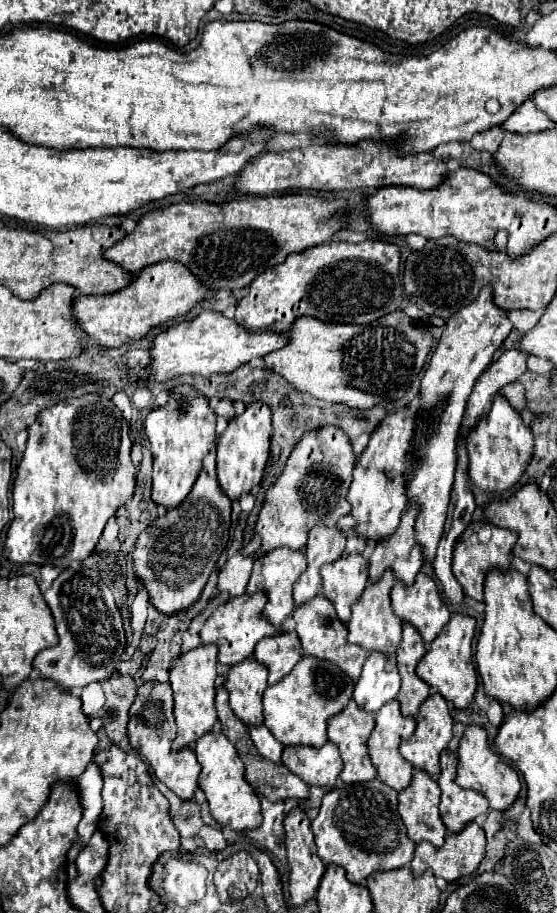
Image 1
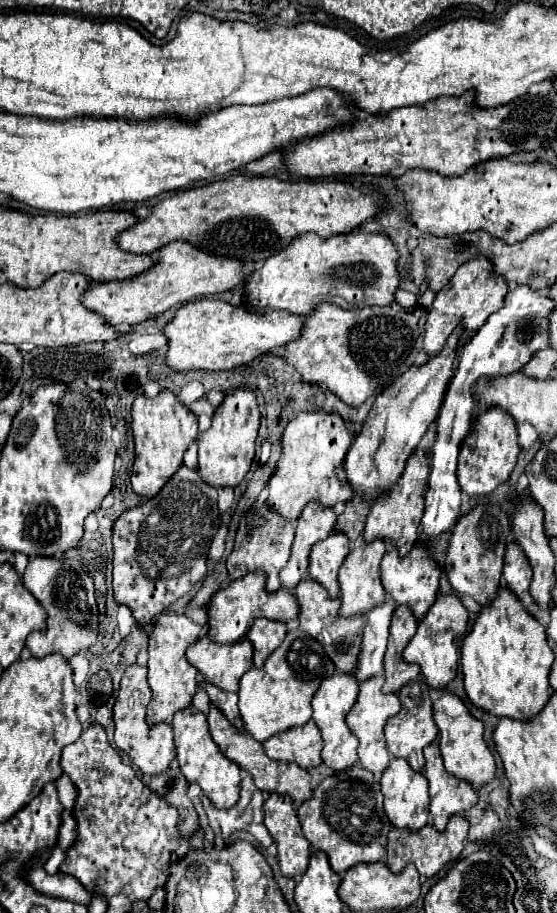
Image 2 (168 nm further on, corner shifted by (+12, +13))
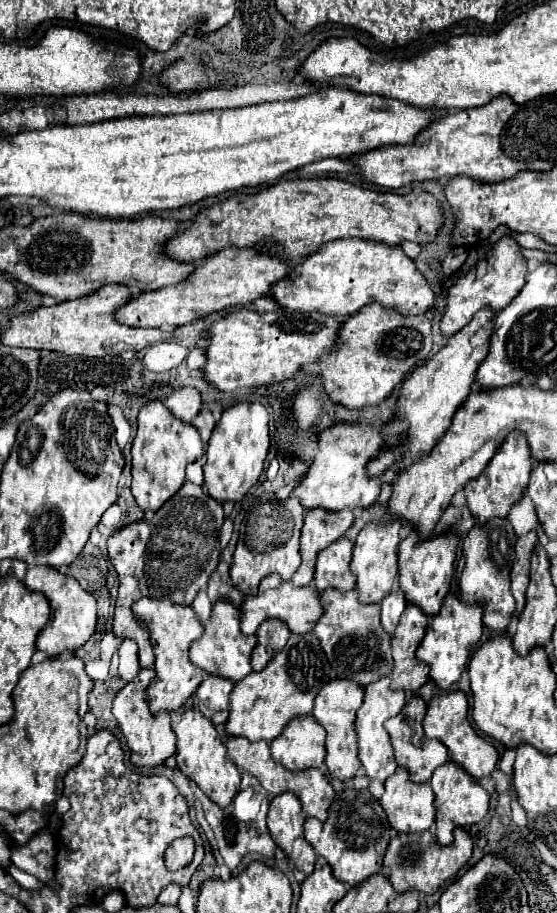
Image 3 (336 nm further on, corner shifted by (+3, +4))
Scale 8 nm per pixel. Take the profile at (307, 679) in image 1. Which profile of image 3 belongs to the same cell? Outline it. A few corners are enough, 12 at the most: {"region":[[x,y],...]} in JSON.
{"region":[[314,632],[234,684],[226,732],[272,742],[330,680]]}

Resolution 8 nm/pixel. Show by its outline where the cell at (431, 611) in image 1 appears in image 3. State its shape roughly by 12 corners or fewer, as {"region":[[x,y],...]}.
{"region":[[458,534],[398,548],[398,584],[428,618],[450,590]]}

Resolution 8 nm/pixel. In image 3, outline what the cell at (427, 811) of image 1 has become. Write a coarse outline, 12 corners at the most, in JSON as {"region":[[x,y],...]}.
{"region":[[404,768],[386,780],[380,802],[398,832],[434,826],[430,784]]}

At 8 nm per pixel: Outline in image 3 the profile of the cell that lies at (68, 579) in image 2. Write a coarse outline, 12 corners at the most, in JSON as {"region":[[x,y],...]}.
{"region":[[58,568],[24,584],[52,608],[36,648],[72,654],[96,632],[96,598]]}

